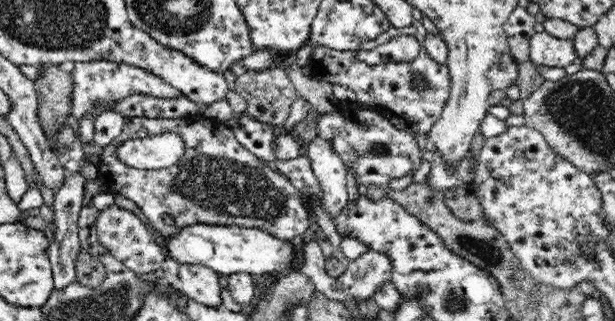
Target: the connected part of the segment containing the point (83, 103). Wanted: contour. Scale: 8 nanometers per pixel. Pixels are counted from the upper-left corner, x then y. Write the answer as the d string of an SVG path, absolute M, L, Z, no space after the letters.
M98 60L91 62L76 62L74 72L74 88L71 95L72 115L78 120L85 118L87 114L93 114L95 108L101 108L105 104L123 100L127 96L141 94L156 96L157 98L175 98L184 94L174 89L165 80L149 71L123 62L109 62Z

